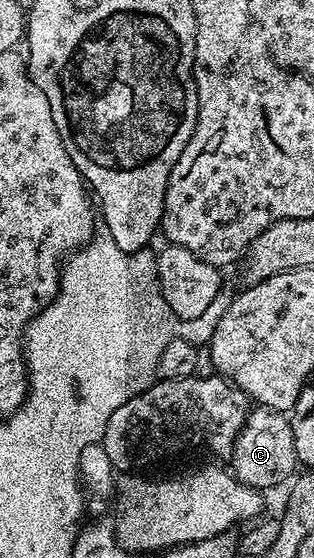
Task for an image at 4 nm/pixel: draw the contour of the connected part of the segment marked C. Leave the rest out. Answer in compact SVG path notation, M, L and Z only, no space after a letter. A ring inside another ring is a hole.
M253 406L245 414L243 424L236 432L230 462L231 475L247 487L265 489L276 487L279 483L287 484L297 470L295 467L298 467L291 418L272 407Z

